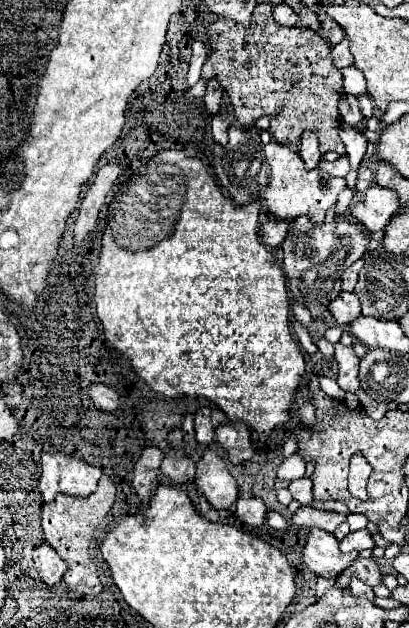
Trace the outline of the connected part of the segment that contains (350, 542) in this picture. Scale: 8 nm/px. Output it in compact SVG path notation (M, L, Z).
M361 529L361 531L355 531L355 533L347 533L345 539L339 543L339 549L343 553L349 553L349 551L363 551L363 549L373 549L375 543L373 543L373 537L369 535L367 529Z

